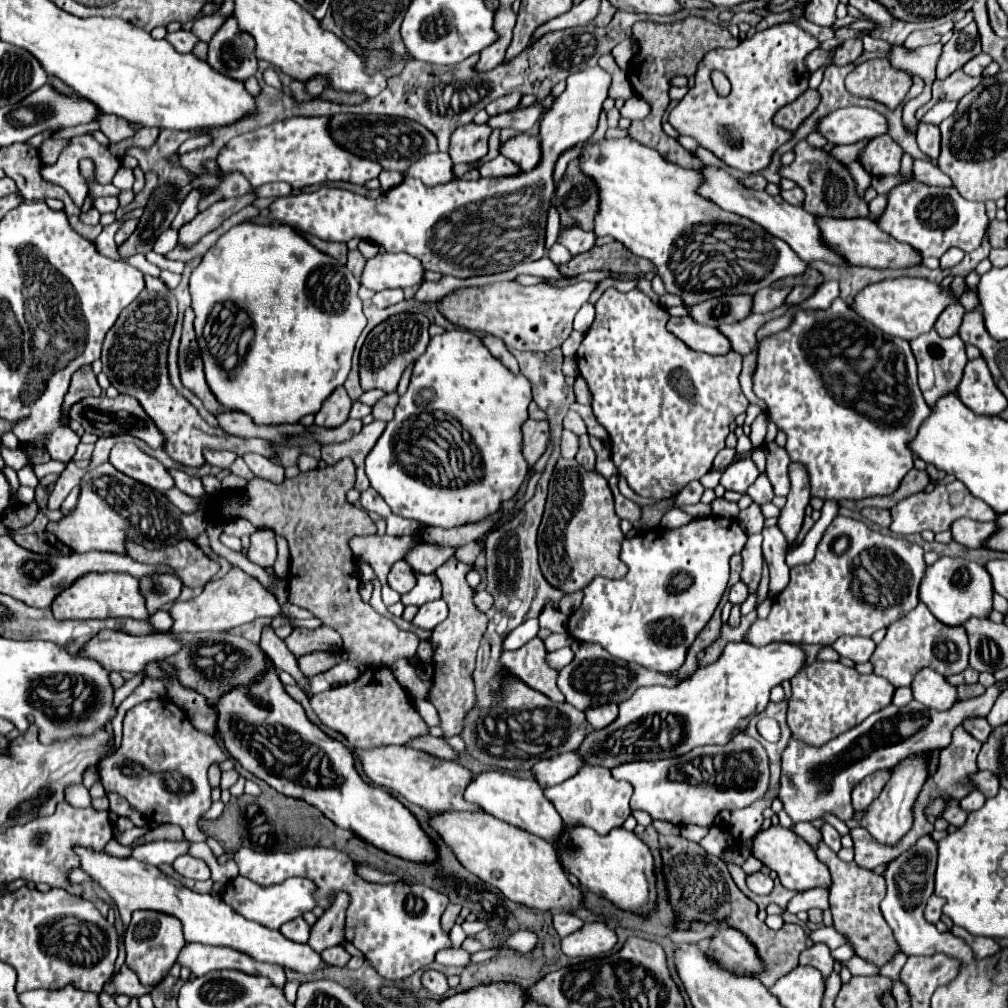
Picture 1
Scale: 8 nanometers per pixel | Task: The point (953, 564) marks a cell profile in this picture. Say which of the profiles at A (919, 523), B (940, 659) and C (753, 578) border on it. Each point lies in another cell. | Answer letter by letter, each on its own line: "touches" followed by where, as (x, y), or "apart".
A: apart
B: touches (936, 617)
C: apart

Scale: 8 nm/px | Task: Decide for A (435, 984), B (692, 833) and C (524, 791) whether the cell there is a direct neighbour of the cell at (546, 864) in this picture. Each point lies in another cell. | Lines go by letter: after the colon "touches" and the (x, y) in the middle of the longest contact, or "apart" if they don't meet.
A: apart
B: apart
C: touches (516, 826)

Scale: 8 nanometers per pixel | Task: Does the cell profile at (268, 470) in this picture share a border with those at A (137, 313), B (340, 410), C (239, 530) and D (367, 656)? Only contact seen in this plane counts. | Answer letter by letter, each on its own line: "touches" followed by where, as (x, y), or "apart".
A: touches (257, 453)
B: apart
C: apart
D: touches (269, 480)

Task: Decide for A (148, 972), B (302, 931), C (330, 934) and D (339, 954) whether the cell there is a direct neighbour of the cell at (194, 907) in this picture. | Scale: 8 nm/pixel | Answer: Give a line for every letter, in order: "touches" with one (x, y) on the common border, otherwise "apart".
A: touches (161, 913)
B: touches (289, 938)
C: touches (312, 949)
D: touches (323, 960)

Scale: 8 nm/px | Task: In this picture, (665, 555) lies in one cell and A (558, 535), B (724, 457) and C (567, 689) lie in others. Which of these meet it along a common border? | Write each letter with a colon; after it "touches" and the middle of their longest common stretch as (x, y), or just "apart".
A: touches (609, 578)
B: apart
C: touches (623, 659)

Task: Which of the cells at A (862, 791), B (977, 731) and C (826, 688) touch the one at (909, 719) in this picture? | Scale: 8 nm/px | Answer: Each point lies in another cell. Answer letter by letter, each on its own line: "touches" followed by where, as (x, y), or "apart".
A: touches (860, 781)
B: touches (972, 717)
C: touches (840, 733)

